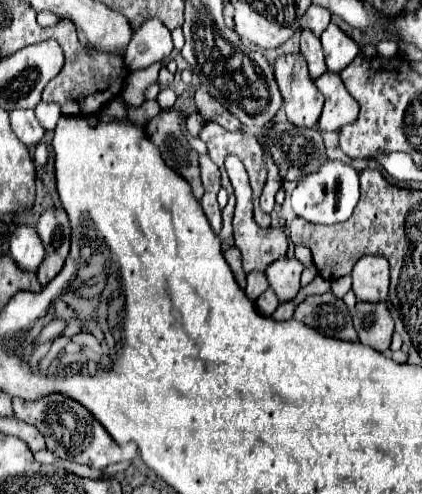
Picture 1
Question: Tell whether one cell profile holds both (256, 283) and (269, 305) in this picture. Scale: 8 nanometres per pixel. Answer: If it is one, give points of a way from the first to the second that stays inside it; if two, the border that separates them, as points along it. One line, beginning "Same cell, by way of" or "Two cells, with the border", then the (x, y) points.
Two cells, with the border (255, 302), (261, 296), (261, 293), (264, 293), (269, 288)

